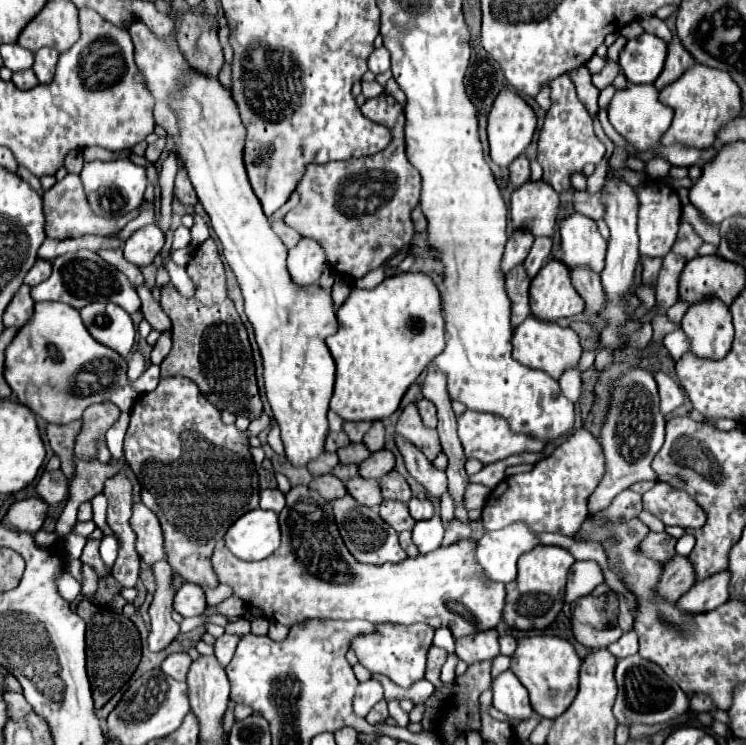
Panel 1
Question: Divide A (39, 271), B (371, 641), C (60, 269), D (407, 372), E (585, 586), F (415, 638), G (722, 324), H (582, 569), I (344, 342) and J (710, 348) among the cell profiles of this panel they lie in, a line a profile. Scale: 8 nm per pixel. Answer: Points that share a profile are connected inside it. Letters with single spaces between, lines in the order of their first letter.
A
B F
C
D I
E H
G J

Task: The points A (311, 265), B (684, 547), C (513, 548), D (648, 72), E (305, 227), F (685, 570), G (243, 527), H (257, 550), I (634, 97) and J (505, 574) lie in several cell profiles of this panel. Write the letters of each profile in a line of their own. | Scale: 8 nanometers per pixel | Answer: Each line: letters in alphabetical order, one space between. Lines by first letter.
A
B
C J
D
E
F
G H
I

